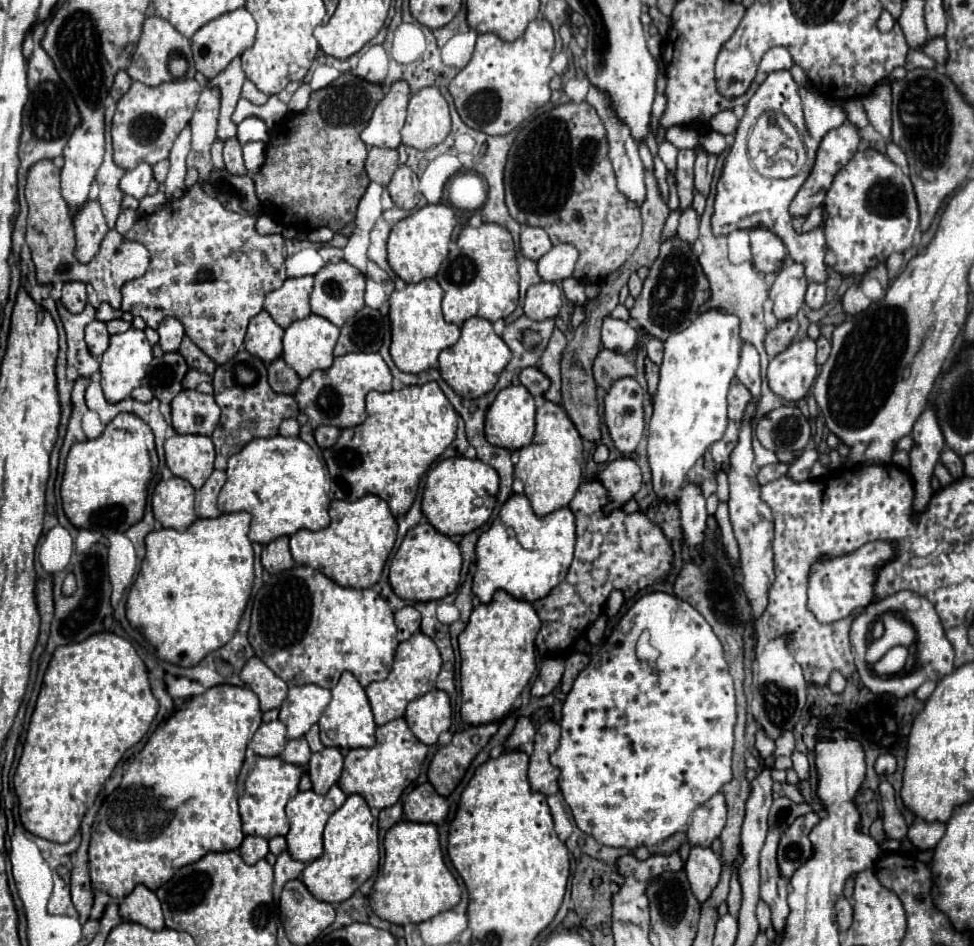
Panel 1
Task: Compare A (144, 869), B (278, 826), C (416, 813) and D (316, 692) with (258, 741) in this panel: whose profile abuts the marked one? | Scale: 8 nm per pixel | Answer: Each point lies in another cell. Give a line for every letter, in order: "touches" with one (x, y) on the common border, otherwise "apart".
A: touches (253, 734)
B: touches (262, 755)
C: apart
D: touches (285, 728)

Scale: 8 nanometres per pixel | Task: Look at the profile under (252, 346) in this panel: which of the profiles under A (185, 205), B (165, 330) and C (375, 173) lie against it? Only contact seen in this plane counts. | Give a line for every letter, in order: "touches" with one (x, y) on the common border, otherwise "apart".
A: touches (248, 325)
B: apart
C: apart

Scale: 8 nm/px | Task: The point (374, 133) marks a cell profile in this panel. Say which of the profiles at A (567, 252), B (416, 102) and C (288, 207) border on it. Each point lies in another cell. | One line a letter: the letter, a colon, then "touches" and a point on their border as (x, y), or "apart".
A: apart
B: touches (408, 107)
C: touches (370, 119)

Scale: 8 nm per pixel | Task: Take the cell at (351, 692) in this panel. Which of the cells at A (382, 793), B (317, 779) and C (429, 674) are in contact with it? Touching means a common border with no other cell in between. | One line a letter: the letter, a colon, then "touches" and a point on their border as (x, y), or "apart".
A: touches (369, 746)
B: touches (332, 746)
C: touches (370, 707)

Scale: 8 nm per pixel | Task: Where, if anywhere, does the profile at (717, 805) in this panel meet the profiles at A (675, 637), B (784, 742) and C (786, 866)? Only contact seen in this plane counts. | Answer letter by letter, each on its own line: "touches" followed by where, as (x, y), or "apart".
A: touches (698, 807)
B: apart
C: apart

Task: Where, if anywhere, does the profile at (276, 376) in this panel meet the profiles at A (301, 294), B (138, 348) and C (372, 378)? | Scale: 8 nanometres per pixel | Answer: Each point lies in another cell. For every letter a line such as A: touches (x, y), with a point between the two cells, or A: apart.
A: apart
B: apart
C: touches (298, 387)

